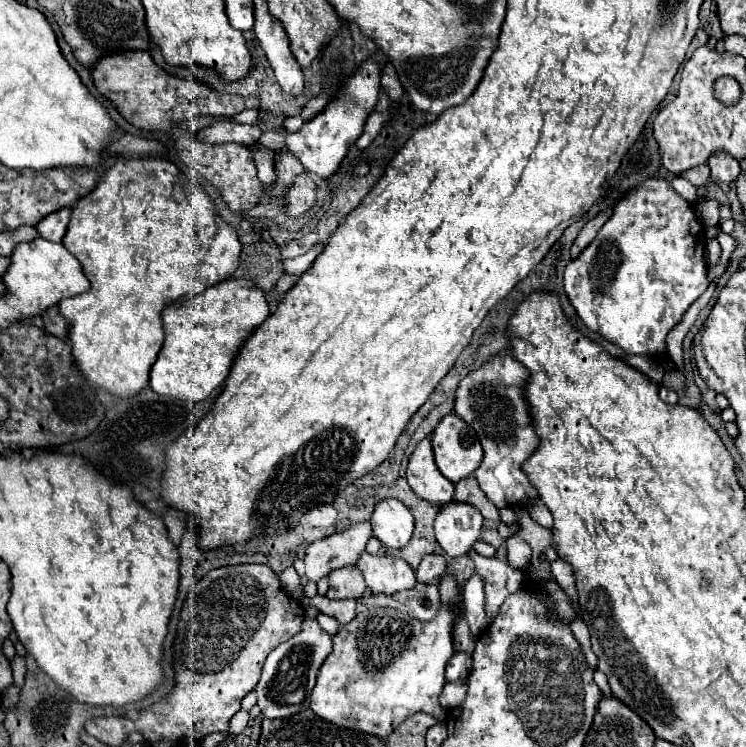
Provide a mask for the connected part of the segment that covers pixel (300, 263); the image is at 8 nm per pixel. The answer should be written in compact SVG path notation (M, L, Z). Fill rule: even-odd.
M315 245L311 251L307 251L305 255L299 255L295 259L289 259L285 261L285 273L287 275L295 275L299 277L303 271L307 271L311 267L311 263L315 261L315 257L323 251L323 245Z

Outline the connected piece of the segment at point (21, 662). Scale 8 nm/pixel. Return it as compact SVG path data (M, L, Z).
M15 655L11 659L11 669L13 669L13 679L15 679L15 685L21 687L21 683L25 681L25 659L21 655Z

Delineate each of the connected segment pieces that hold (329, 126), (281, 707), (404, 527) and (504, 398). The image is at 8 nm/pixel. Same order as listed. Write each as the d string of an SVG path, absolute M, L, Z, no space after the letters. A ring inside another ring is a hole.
M367 59L359 71L347 79L343 91L339 93L339 97L335 97L323 113L319 113L317 117L313 117L311 121L303 123L303 127L299 131L287 131L283 125L277 125L273 131L281 133L285 137L285 145L287 149L301 161L303 169L307 173L317 175L323 181L329 181L341 167L349 147L359 139L359 135L363 133L363 125L367 115L373 111L375 103L377 103L377 93L379 93L379 65L373 59Z
M305 619L301 633L297 633L289 641L281 643L273 653L269 653L269 657L263 665L263 675L261 675L261 679L255 687L257 705L263 713L263 717L283 719L283 717L291 717L291 715L299 713L299 707L297 705L287 705L283 701L283 695L289 695L289 693L293 693L301 687L305 689L305 695L309 695L313 685L315 685L317 673L319 673L321 665L325 663L325 659L331 655L331 651L333 651L331 635L325 633L315 619Z
M383 499L375 505L371 527L385 549L403 549L413 535L413 515L397 499Z
M493 355L479 369L467 373L455 391L455 415L471 425L483 445L485 457L475 471L483 493L501 507L527 507L537 499L537 489L525 477L523 465L537 449L539 437L533 425L531 407L525 401L529 371L513 355Z

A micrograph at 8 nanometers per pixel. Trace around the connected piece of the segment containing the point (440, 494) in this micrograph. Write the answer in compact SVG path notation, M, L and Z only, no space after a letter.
M425 437L409 457L407 465L407 481L411 489L427 501L433 501L437 505L445 505L451 501L455 487L441 475L441 471L435 465L433 451L431 451L431 439Z

